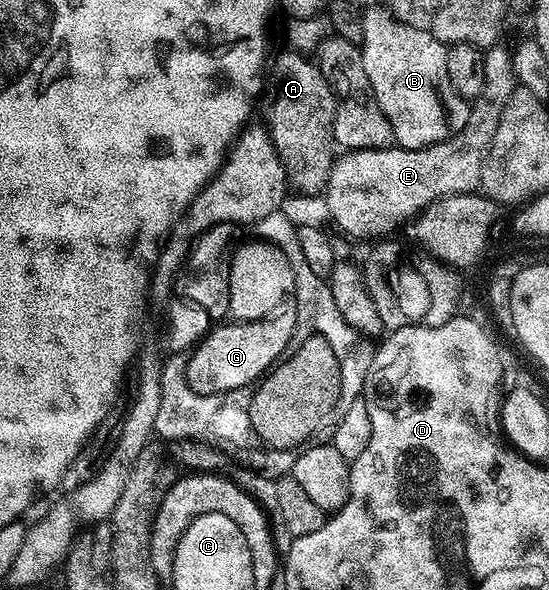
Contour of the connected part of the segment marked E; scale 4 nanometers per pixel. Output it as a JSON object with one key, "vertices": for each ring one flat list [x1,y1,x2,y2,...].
{"vertices":[[497,42,491,48,483,49,482,55,482,94,471,101,466,118,466,126,458,134,448,140,432,144,429,148,402,148,389,146,387,148,357,148,344,150,332,161,330,178,326,189,328,196,328,212,332,220,348,236,357,236,360,240,368,240,371,236,388,238,395,228,404,223,412,222,427,210,436,200,446,199,452,195,462,195,464,192,475,192,480,187,480,167,484,157,492,145,494,134,498,130,498,122,504,113,504,104,512,97,518,87,517,61,513,53,503,48,503,43]]}

